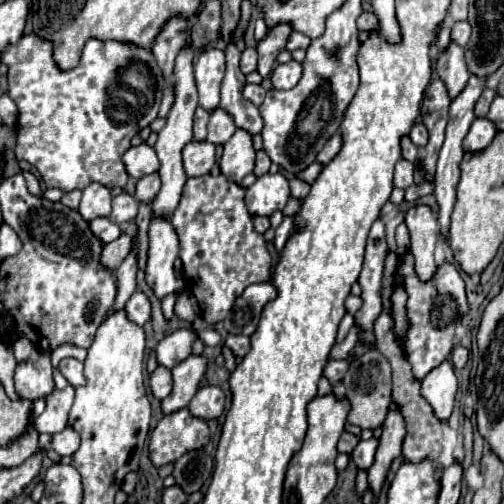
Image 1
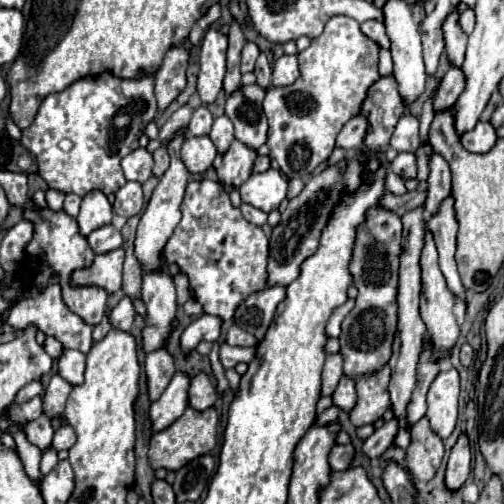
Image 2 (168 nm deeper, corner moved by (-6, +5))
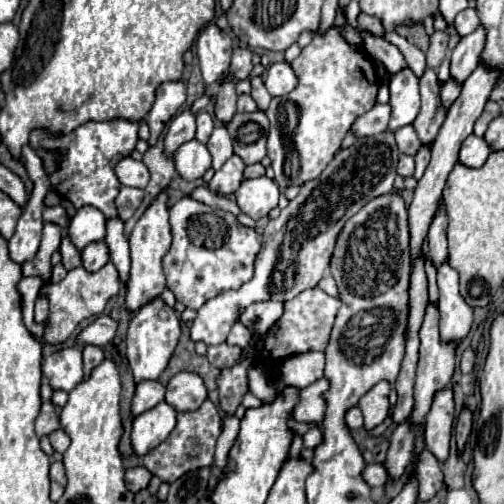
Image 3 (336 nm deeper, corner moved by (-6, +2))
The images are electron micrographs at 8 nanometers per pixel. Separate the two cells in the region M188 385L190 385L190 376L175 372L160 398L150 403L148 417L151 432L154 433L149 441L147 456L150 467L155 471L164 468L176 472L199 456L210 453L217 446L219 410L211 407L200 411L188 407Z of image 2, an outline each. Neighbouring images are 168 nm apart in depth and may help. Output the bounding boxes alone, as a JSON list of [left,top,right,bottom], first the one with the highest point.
[[148,372,190,432],[147,407,219,472]]

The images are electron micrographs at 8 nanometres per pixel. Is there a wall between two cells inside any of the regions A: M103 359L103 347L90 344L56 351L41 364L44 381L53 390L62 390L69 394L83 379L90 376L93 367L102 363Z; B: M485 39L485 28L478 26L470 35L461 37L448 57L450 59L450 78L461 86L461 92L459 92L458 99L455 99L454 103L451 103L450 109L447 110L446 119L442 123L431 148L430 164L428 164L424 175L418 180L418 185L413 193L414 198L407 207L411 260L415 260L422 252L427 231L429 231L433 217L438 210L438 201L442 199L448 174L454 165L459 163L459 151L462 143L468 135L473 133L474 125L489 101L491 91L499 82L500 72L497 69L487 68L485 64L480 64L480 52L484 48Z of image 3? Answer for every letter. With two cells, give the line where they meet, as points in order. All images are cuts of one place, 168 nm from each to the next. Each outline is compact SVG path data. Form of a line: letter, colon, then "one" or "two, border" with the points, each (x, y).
A: two, border (82, 347), (82, 367), (85, 377)
B: two, border (479, 63), (470, 74), (461, 85)

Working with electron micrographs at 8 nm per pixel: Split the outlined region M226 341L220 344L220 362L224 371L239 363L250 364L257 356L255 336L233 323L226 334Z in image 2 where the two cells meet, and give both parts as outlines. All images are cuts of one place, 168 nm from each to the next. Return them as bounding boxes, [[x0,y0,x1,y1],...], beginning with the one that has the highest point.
[[226,323,257,347],[220,342,257,371]]

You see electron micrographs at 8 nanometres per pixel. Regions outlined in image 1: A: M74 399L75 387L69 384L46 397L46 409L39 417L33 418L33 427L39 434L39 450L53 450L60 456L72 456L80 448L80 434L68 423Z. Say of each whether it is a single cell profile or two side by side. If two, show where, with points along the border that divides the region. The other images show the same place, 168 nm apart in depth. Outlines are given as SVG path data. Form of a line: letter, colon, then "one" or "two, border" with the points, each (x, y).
A: two, border (69, 424), (58, 432), (51, 434), (47, 432), (38, 433)

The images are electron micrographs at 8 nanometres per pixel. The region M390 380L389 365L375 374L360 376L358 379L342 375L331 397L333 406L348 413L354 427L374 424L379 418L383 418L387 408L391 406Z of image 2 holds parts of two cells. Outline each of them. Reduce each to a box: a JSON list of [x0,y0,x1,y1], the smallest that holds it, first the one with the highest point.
[[349,365,391,427],[331,375,357,415]]

